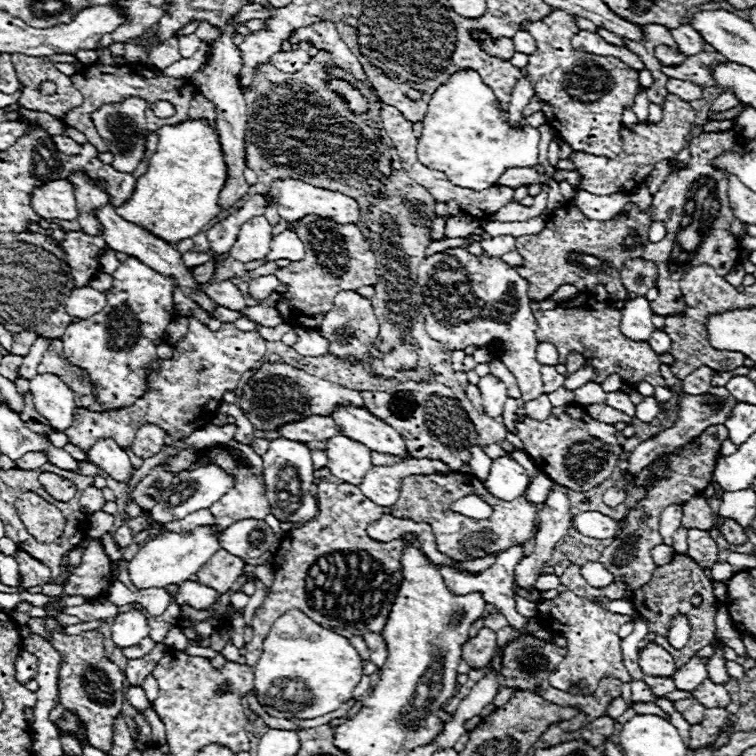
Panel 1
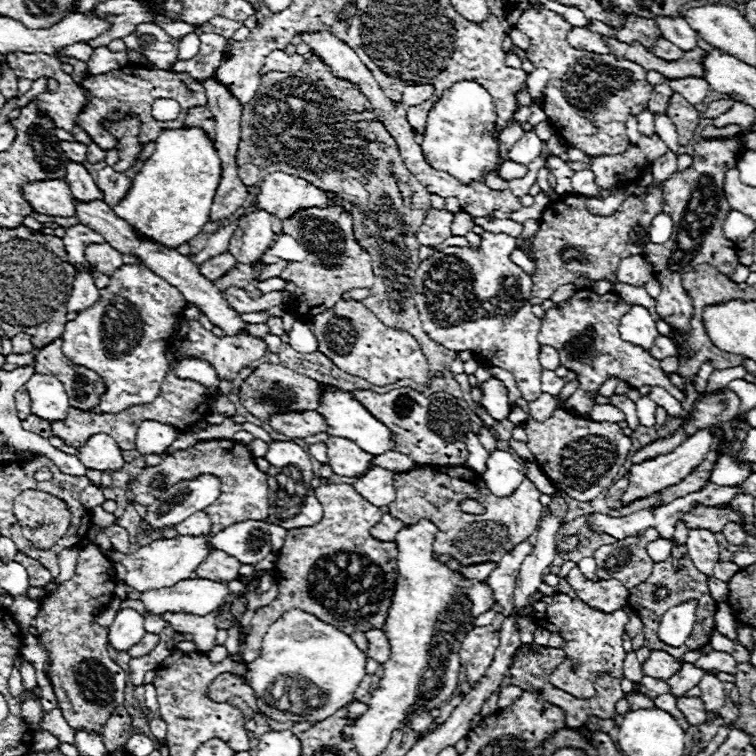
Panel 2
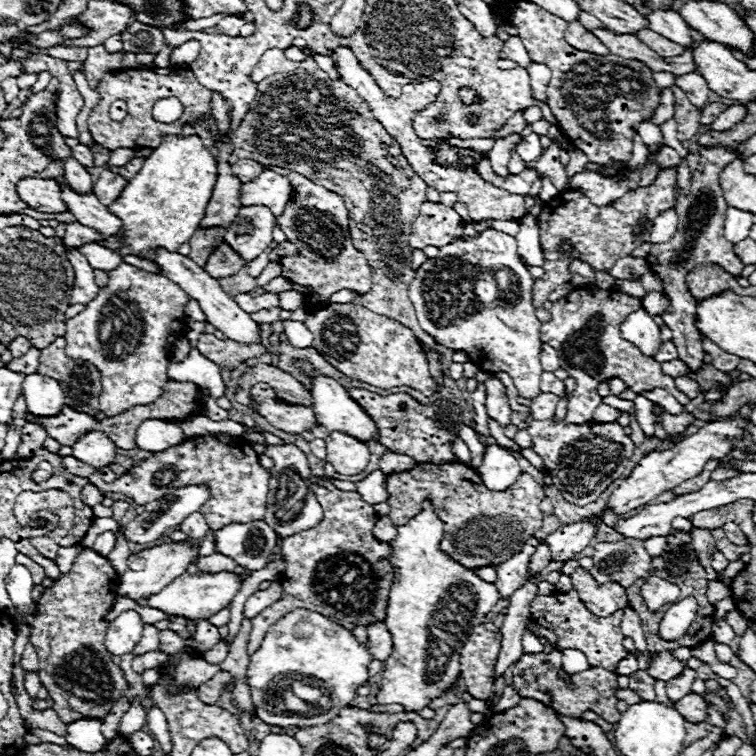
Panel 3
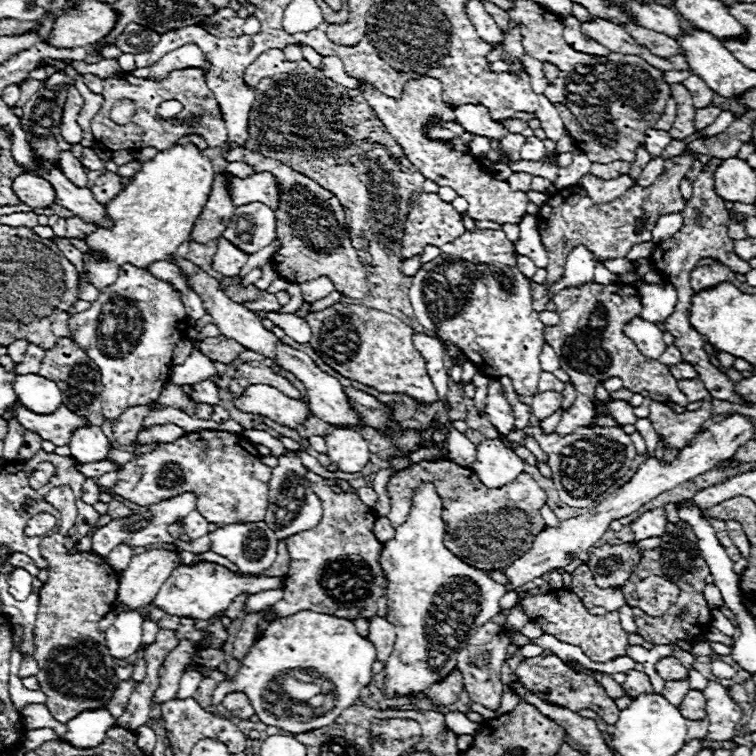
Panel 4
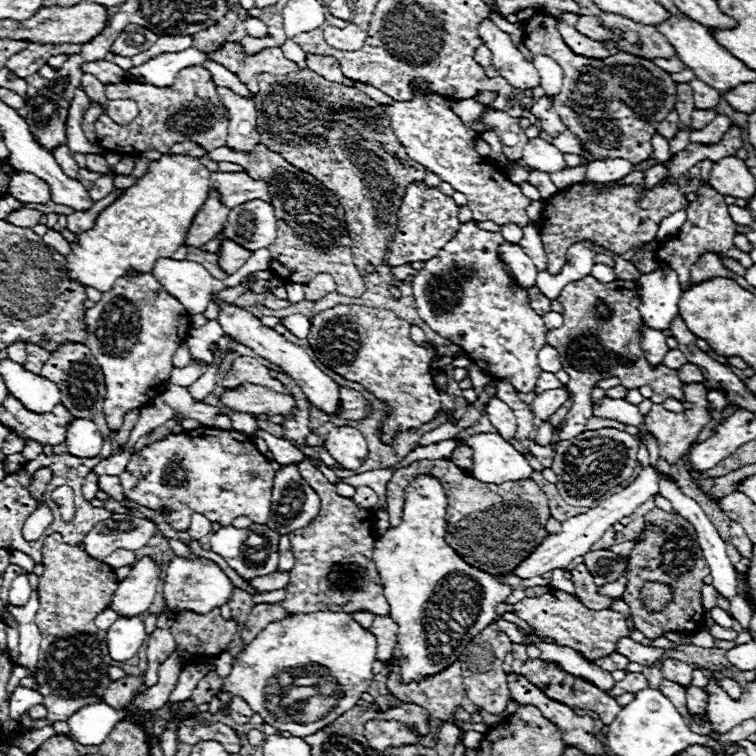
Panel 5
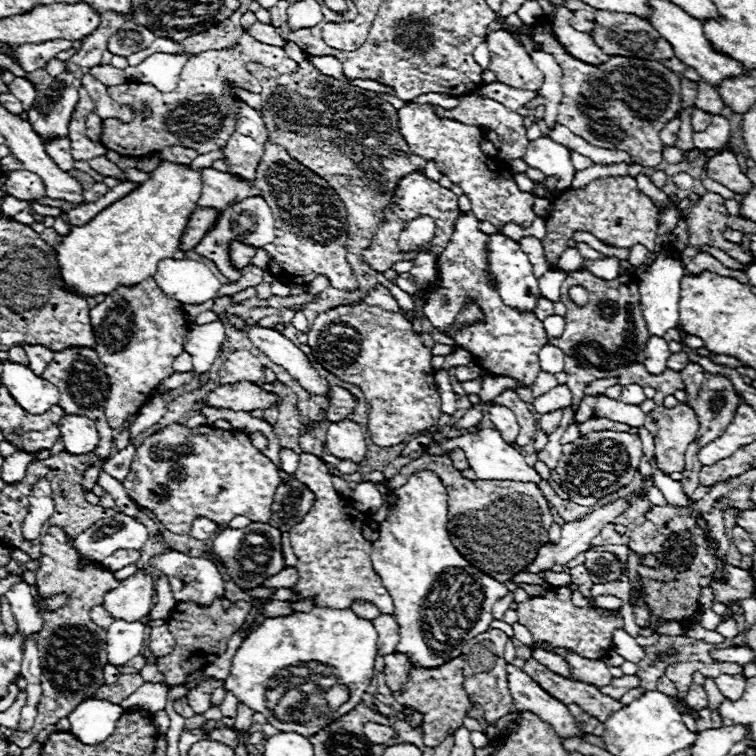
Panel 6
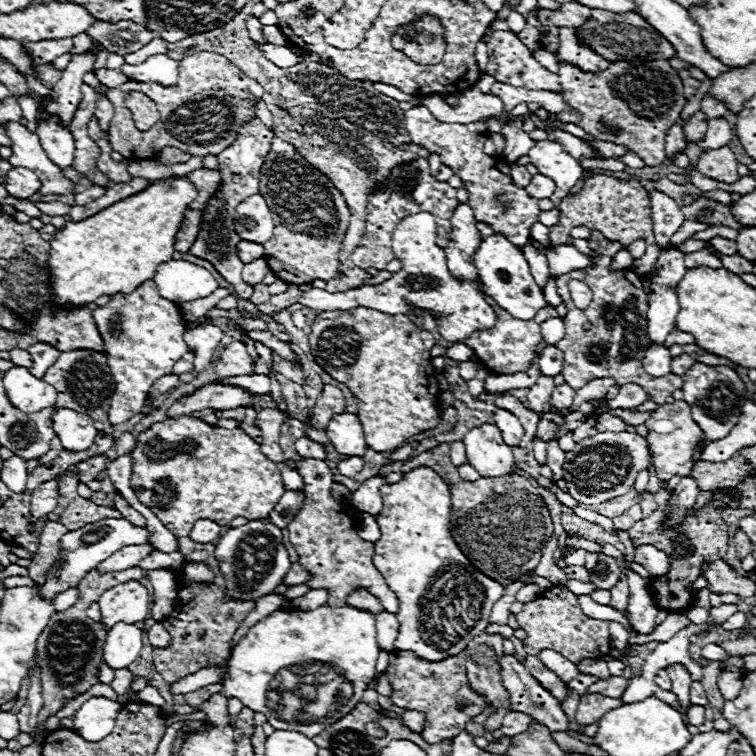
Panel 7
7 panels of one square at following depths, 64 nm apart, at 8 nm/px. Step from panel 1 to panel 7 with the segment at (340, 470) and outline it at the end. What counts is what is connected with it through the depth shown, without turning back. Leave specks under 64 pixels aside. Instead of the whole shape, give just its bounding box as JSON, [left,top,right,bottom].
[326,412,366,456]

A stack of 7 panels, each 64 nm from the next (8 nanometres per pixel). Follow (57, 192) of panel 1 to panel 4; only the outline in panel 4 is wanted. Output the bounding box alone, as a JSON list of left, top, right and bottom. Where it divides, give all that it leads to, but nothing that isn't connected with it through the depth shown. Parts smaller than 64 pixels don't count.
[12,174,54,208]

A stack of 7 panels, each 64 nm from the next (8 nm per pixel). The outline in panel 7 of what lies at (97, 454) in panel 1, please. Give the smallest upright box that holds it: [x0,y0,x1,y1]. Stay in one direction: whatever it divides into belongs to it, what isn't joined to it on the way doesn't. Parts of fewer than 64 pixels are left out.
[52,408,96,452]

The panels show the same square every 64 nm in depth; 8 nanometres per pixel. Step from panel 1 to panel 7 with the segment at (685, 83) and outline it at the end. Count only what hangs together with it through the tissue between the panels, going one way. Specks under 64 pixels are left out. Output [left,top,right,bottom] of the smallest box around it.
[700,96,726,118]

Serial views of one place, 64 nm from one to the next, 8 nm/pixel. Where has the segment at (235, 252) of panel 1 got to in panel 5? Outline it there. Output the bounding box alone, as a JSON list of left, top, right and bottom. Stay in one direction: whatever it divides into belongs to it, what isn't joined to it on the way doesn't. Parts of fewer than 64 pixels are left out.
[224,200,276,250]

